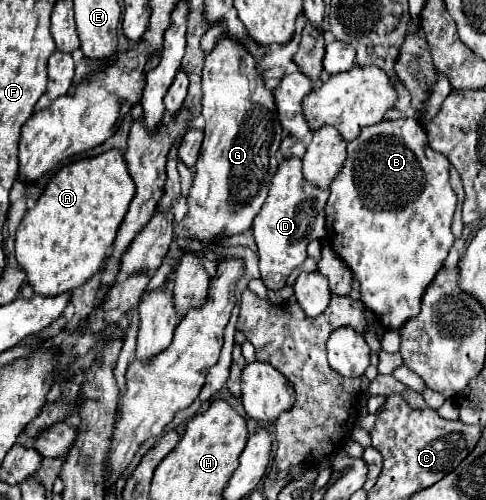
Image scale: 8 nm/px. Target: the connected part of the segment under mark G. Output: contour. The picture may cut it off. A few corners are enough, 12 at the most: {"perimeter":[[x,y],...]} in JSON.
{"perimeter":[[205,57],[204,139],[177,229],[207,245],[251,227],[283,139],[255,57]]}

